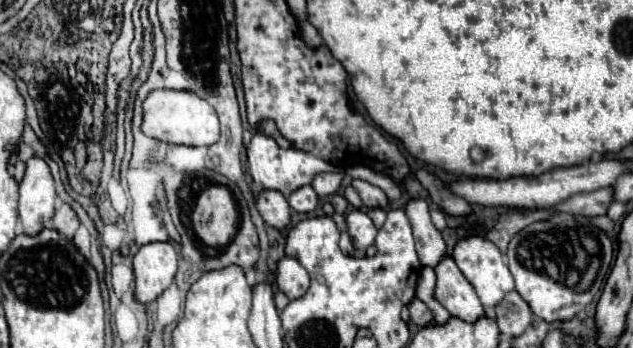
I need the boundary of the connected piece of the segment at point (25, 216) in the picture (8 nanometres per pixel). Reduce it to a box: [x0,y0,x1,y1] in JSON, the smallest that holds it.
[18,155,56,235]

